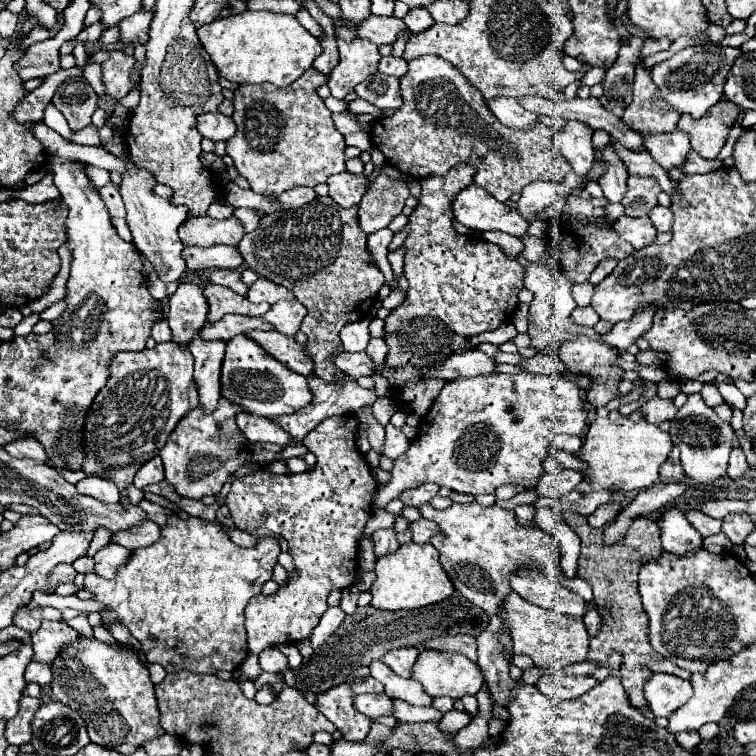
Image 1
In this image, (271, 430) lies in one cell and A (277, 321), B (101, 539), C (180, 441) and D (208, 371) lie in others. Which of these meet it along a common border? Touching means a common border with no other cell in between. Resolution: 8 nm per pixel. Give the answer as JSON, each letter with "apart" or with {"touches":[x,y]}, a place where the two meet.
{"A":"apart","B":"apart","C":{"touches":[248,439]},"D":"apart"}

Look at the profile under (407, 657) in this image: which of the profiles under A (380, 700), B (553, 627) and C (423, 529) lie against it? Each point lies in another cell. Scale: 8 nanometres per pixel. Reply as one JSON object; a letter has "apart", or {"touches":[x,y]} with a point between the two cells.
{"A":"apart","B":"apart","C":"apart"}

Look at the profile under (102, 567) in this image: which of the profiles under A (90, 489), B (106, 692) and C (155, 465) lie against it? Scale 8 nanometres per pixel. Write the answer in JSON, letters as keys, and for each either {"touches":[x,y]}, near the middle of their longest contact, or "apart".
{"A":"apart","B":"apart","C":"apart"}

